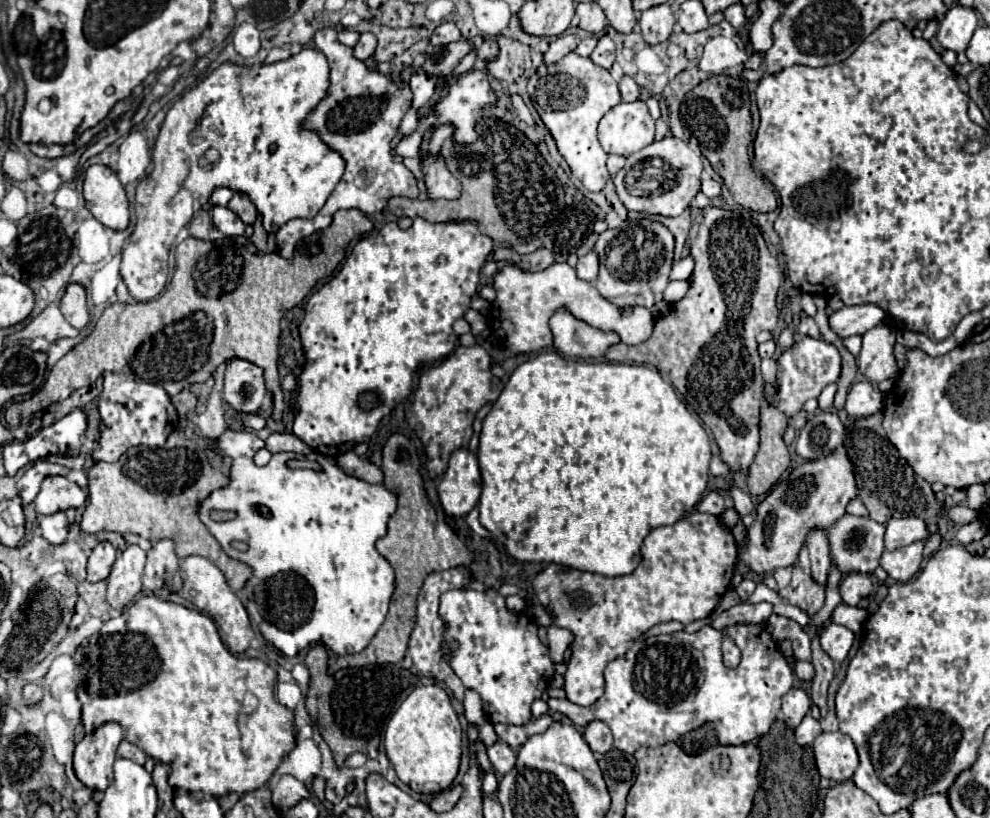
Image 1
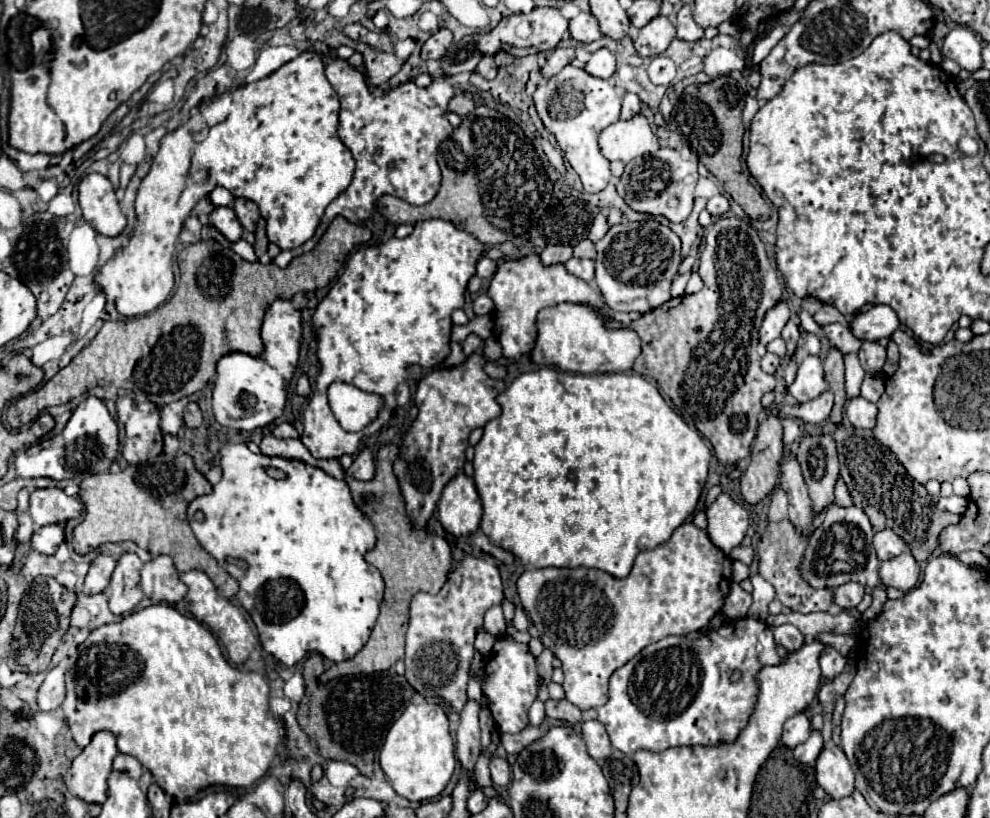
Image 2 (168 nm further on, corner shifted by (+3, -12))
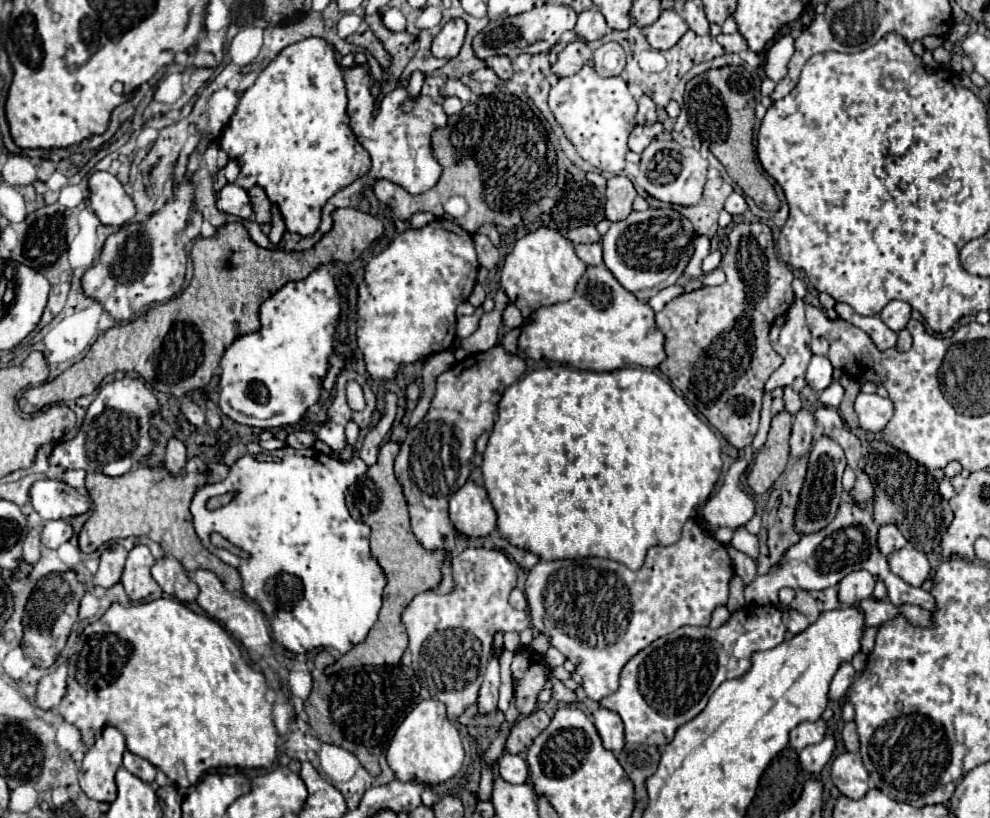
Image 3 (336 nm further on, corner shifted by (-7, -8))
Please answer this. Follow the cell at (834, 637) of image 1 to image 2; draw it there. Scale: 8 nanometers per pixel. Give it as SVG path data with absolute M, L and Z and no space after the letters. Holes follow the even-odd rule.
M824 645L822 653L820 653L820 669L822 669L822 675L826 679L834 679L844 669L846 659L848 657L842 655L842 653L838 653L832 645Z

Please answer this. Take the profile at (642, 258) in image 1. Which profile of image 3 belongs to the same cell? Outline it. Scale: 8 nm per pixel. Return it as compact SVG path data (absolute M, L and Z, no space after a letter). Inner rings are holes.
M650 207L646 211L632 211L626 219L612 223L602 237L602 247L604 263L614 277L640 301L646 301L654 291L670 287L682 277L694 253L694 229L692 223L672 207Z

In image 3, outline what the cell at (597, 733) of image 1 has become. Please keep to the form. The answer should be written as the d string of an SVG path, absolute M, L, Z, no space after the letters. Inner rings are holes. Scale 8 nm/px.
M604 707L596 709L592 715L594 715L594 725L604 741L604 747L614 753L620 753L620 749L624 747L624 723L620 721L620 715Z

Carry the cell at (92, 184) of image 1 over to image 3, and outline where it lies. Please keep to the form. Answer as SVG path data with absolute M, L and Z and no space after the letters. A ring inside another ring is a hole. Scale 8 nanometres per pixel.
M94 171L88 181L88 189L90 189L88 197L90 207L104 225L122 227L134 217L136 213L134 201L128 197L122 183L112 173Z

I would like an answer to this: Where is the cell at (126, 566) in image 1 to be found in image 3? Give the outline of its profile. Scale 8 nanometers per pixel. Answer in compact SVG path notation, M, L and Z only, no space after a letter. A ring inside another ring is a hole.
M136 545L128 553L120 581L130 599L134 601L144 599L158 589L158 583L150 575L152 565L154 565L154 557L146 545Z

